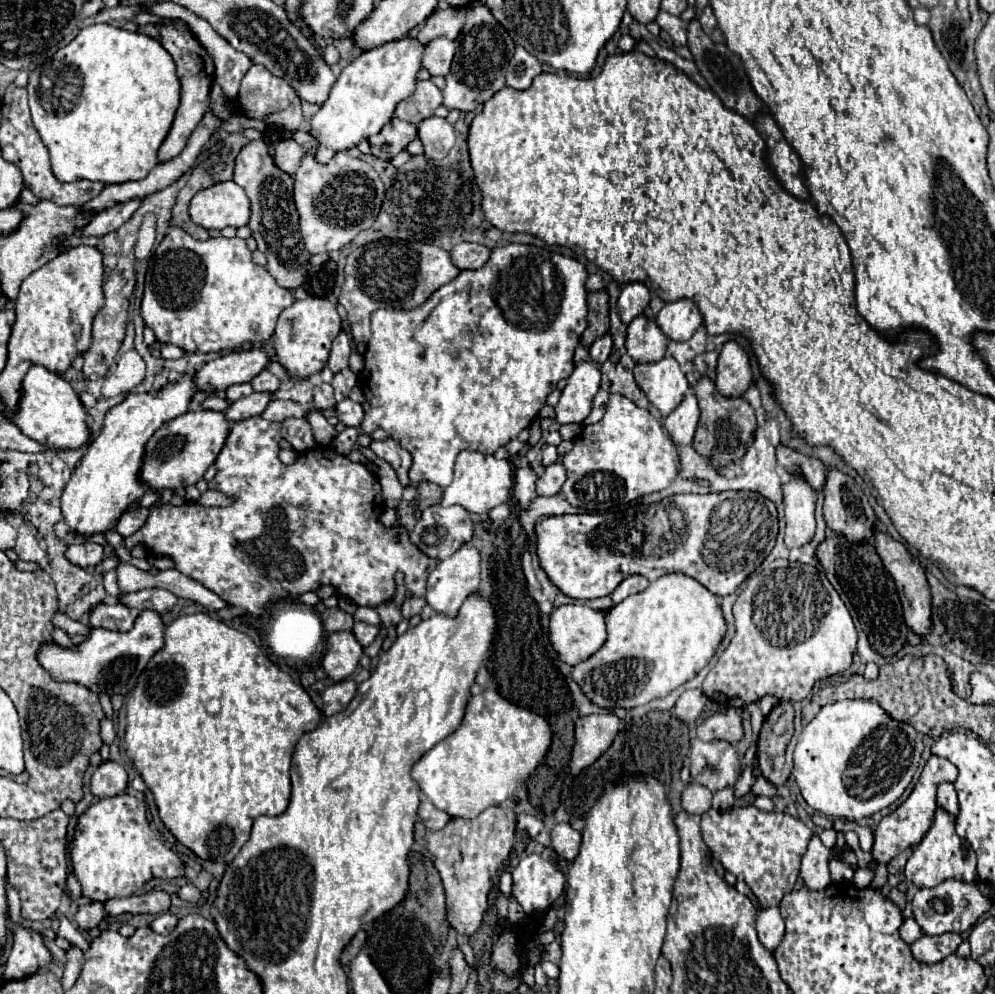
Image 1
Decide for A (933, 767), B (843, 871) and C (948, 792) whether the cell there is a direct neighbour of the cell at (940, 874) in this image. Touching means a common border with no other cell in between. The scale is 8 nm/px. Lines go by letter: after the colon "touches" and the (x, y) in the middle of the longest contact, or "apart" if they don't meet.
A: touches (928, 829)
B: apart
C: touches (946, 811)

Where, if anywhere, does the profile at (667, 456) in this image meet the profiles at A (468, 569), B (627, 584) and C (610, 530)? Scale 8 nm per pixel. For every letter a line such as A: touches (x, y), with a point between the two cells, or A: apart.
A: apart
B: apart
C: touches (596, 513)

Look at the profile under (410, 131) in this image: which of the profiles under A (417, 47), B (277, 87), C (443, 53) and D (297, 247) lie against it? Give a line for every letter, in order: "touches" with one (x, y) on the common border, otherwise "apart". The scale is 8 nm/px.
A: touches (380, 129)
B: apart
C: apart
D: apart

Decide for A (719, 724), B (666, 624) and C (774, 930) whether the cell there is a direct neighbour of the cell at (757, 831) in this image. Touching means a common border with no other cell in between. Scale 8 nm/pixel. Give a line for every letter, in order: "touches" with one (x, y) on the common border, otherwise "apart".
A: apart
B: apart
C: touches (770, 907)

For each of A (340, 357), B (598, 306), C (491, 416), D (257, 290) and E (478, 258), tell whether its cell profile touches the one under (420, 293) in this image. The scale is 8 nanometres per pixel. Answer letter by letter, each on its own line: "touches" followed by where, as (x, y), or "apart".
A: touches (350, 336)
B: apart
C: touches (407, 309)
D: apart
E: touches (453, 262)

